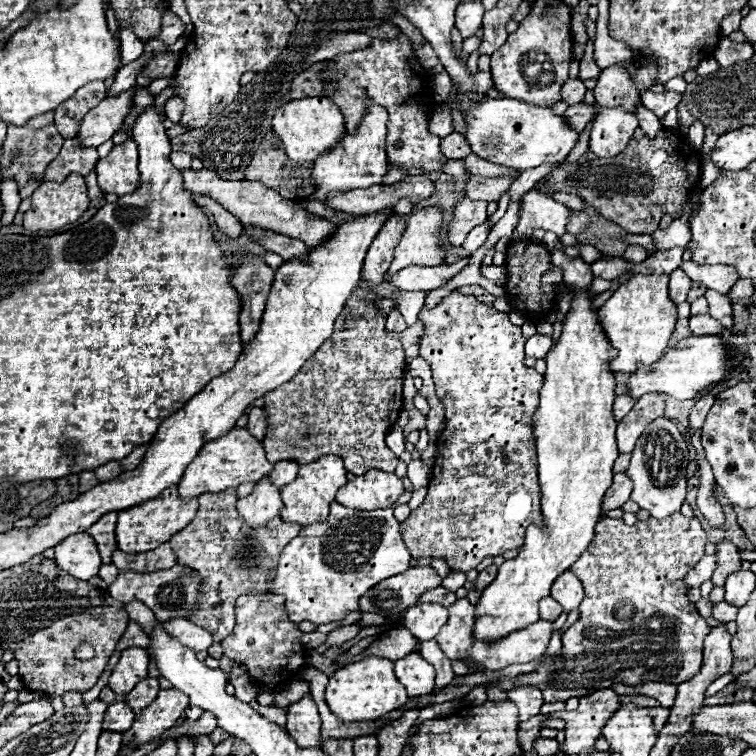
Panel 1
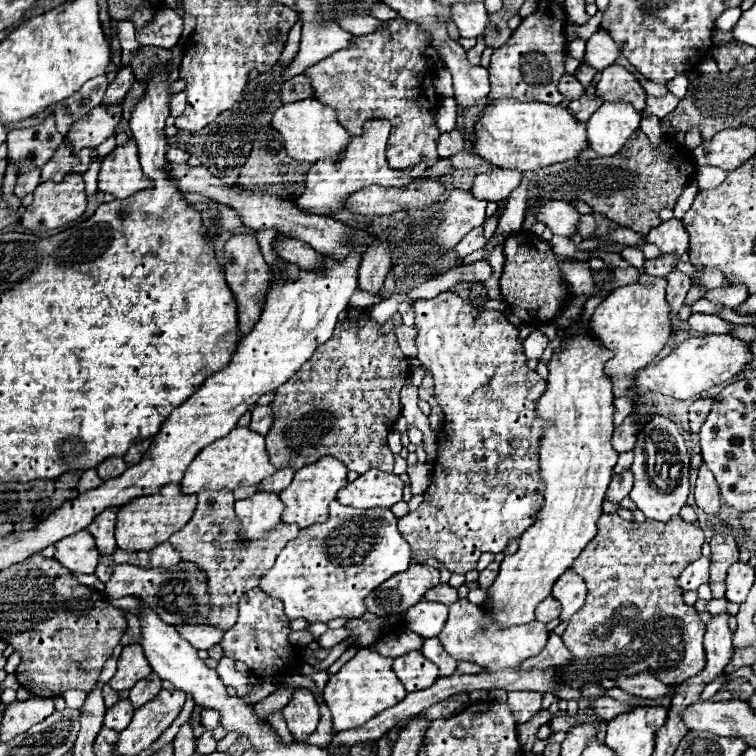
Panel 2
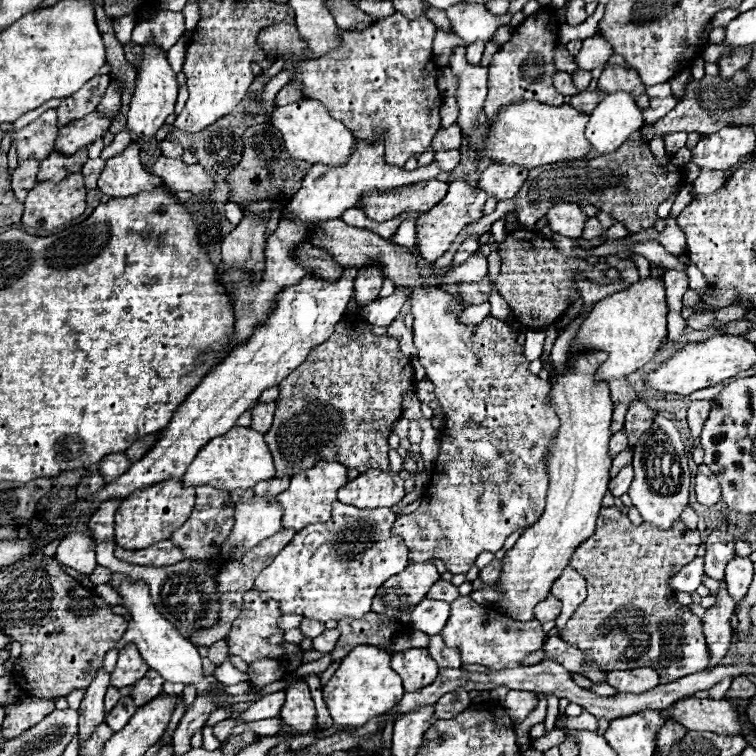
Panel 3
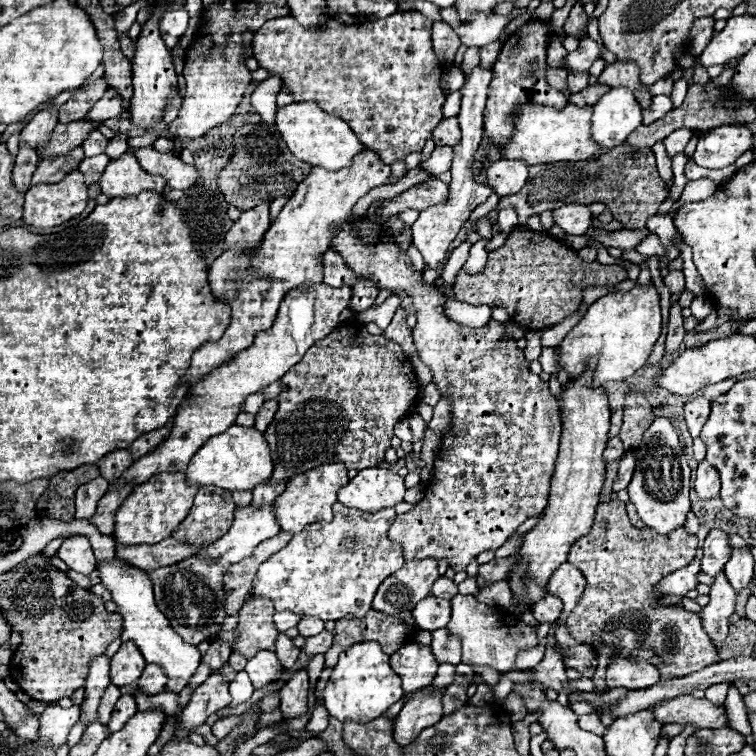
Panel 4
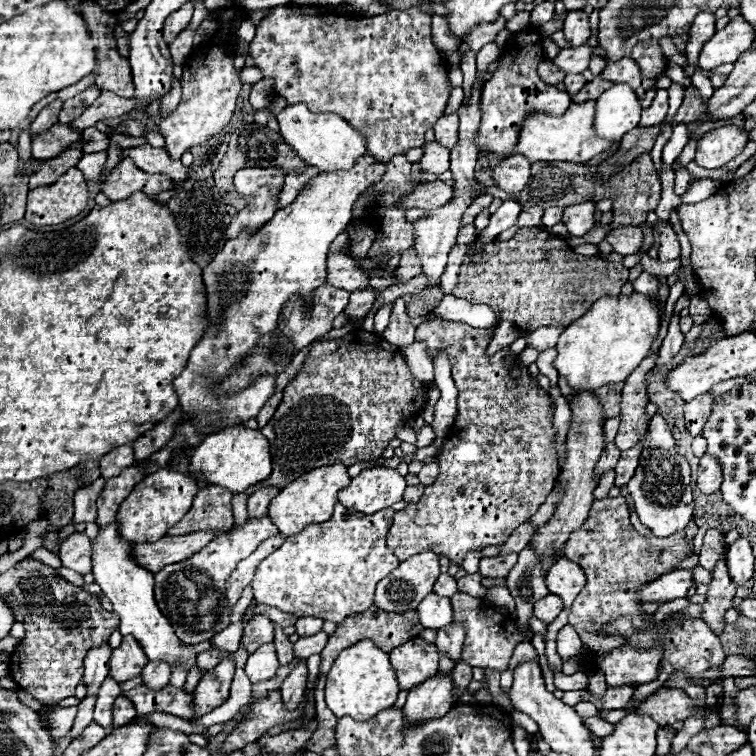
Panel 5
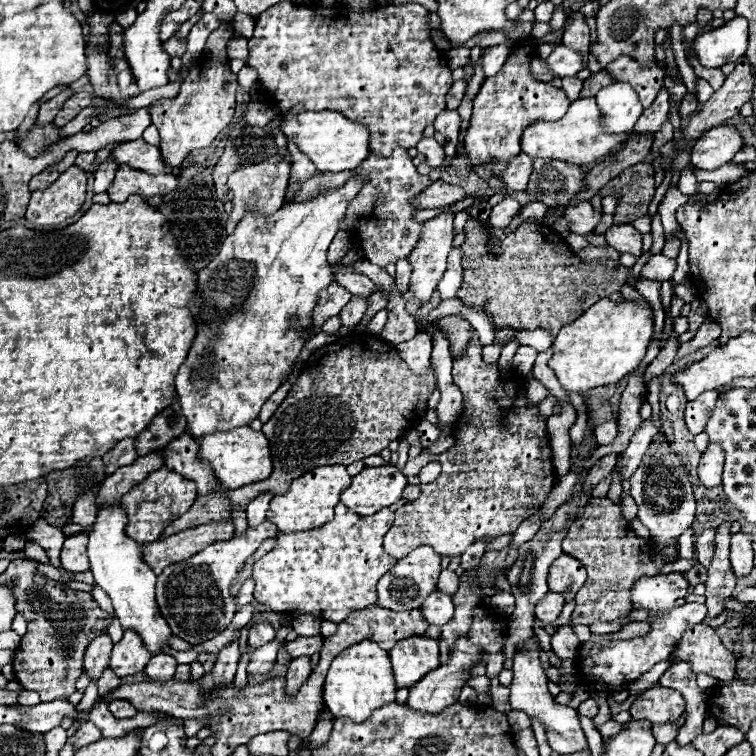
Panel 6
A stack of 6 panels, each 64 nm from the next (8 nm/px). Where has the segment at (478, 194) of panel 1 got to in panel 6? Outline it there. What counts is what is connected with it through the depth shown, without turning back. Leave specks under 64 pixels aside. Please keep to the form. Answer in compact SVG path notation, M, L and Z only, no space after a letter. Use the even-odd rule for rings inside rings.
M518 154L516 158L512 158L506 166L506 170L502 174L498 174L506 186L506 190L516 192L516 190L526 190L528 178L532 172L532 160L526 154Z

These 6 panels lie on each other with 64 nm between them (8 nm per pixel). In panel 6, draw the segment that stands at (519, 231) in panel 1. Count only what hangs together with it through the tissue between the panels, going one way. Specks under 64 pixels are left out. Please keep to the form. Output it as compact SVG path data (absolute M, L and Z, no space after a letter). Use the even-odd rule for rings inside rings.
M580 202L578 206L570 206L564 212L564 218L568 220L568 226L570 226L572 234L586 236L588 232L592 232L598 226L598 222L602 218L602 212L596 212L590 202Z

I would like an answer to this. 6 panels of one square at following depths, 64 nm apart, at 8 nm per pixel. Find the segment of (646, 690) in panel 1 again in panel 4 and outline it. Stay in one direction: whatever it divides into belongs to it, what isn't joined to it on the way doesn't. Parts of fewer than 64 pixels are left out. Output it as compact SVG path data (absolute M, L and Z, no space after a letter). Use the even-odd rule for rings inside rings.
M616 658L606 670L606 684L610 688L642 690L660 682L660 674L646 662L630 664L628 658Z

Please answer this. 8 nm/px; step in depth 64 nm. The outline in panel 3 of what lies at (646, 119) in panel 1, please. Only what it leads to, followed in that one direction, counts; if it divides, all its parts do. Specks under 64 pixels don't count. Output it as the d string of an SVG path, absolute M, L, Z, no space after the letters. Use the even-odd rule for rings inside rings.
M654 136L648 144L650 144L650 150L654 152L654 156L658 158L660 164L668 164L668 162L670 162L668 156L666 156L666 150L664 150L664 140L662 140L662 136Z

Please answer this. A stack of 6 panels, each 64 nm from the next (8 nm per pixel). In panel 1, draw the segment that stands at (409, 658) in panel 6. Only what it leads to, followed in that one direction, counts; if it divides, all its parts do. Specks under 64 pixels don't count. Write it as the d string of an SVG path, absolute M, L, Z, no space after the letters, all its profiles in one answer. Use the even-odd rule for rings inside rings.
M408 654L394 662L398 680L406 686L408 696L422 696L434 690L434 666L420 654Z

